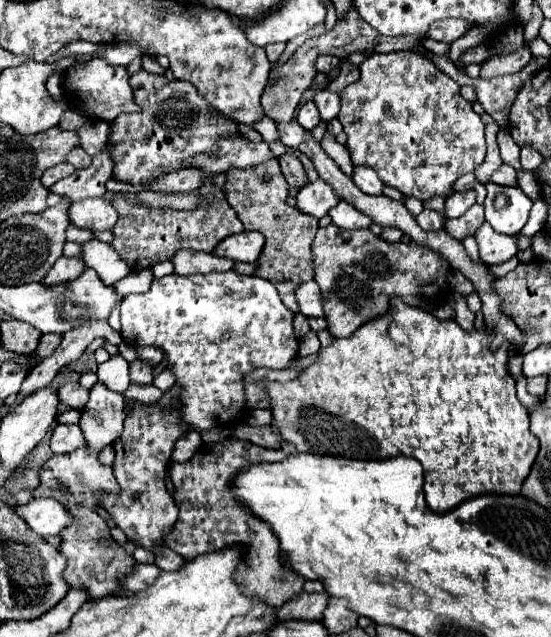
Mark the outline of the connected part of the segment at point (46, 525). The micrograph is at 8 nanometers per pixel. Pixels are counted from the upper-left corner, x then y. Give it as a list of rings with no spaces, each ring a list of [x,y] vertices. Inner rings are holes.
[[[51,497],[35,499],[27,505],[17,507],[17,511],[23,519],[27,519],[27,525],[43,537],[59,535],[65,527],[75,523],[75,517],[69,513],[69,509]]]

